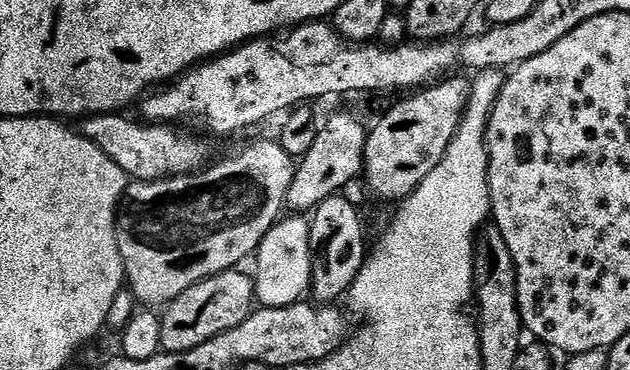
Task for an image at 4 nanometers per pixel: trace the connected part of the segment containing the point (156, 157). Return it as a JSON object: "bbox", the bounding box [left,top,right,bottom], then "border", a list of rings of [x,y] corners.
{"bbox":[78,112,209,182],"border":[[[120,112],[90,114],[79,123],[78,129],[86,140],[102,148],[102,152],[106,152],[106,156],[110,156],[129,179],[156,182],[160,178],[173,178],[176,174],[194,174],[204,169],[209,161],[208,146],[202,139],[192,134],[176,134],[177,127],[172,124],[145,124],[124,116]]]}

